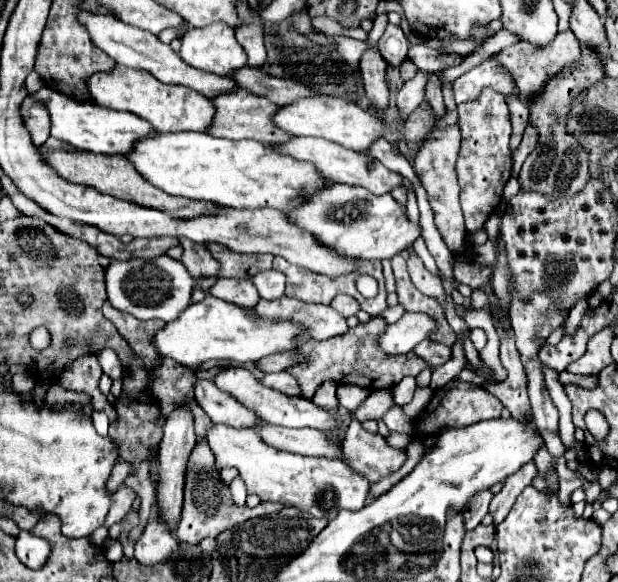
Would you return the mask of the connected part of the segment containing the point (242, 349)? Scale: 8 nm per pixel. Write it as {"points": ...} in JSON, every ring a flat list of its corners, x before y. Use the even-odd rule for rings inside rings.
{"points":[[206,296,202,302,192,302,176,320,168,322,152,336,152,346,160,356,172,358,176,364,190,366,190,370,200,370,206,360,228,358,232,362,258,362,264,356,294,348,292,340,300,330,294,322,252,318,240,306,224,302,220,298]]}

